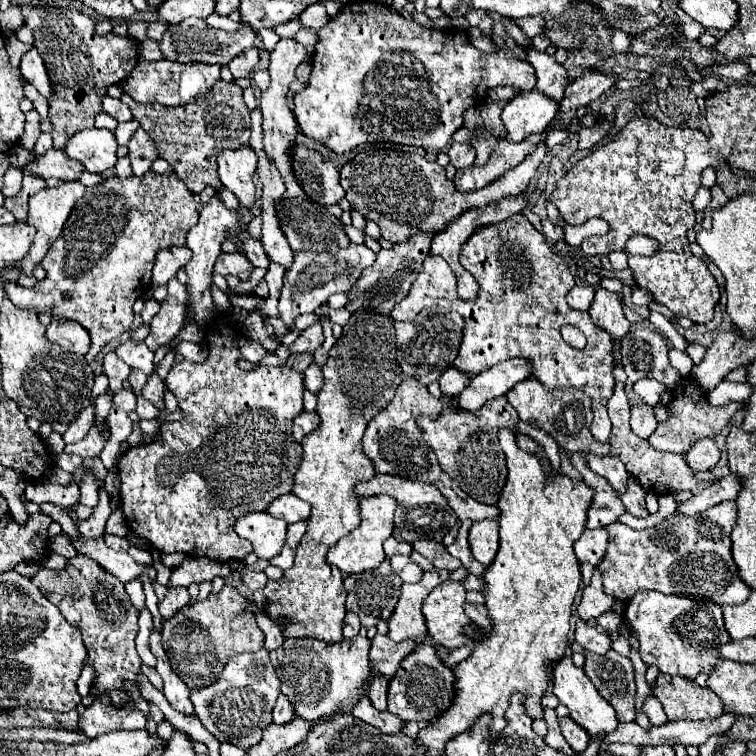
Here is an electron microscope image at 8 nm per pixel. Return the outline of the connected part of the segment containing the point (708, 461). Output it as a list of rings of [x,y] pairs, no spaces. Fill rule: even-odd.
[[[699,439],[699,443],[687,451],[685,459],[693,471],[709,471],[719,461],[719,447],[713,439]]]

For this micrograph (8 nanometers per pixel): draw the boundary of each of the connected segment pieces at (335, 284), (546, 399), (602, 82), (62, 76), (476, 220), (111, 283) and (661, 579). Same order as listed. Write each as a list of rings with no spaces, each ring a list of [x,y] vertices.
[[[351,243],[347,249],[341,249],[339,255],[309,253],[309,251],[295,253],[295,263],[285,273],[285,279],[283,279],[277,317],[285,323],[287,331],[293,331],[295,319],[299,315],[313,313],[333,293],[347,293],[351,289],[351,285],[359,279],[359,273],[363,269],[371,267],[373,263],[375,263],[375,253],[367,245],[355,245],[355,243]]]
[[[529,377],[529,379],[517,383],[505,397],[511,403],[511,407],[515,407],[521,421],[531,423],[533,427],[551,435],[567,455],[581,453],[581,451],[587,451],[587,453],[593,453],[593,455],[607,455],[609,453],[607,445],[599,445],[589,433],[589,427],[591,427],[591,399],[583,391],[577,391],[577,389],[547,391],[539,381]]]
[[[595,69],[583,71],[581,78],[583,80],[576,80],[572,86],[566,88],[565,99],[561,101],[559,107],[559,119],[565,129],[569,129],[579,107],[587,107],[619,81],[615,75],[605,75]]]
[[[25,3],[23,17],[25,25],[35,35],[33,45],[41,53],[53,85],[53,95],[49,97],[49,121],[53,125],[51,137],[55,149],[63,149],[73,133],[93,127],[109,85],[121,83],[137,65],[139,47],[135,47],[131,37],[115,33],[113,37],[97,37],[95,19],[85,17],[79,9],[33,7]]]
[[[517,195],[517,197],[501,199],[483,209],[465,211],[459,219],[449,223],[445,231],[435,235],[435,243],[431,243],[429,253],[443,257],[449,263],[449,267],[455,271],[455,265],[459,265],[459,251],[461,251],[463,243],[467,243],[467,239],[475,231],[479,231],[479,227],[499,223],[515,213],[521,213],[521,209],[525,209],[525,205],[527,205],[527,199],[523,195]]]
[[[149,171],[143,177],[109,177],[95,187],[87,187],[85,195],[75,203],[65,227],[63,235],[49,247],[43,257],[43,269],[47,271],[45,279],[39,281],[33,289],[25,289],[17,283],[7,283],[7,297],[21,309],[35,309],[37,313],[49,311],[57,317],[71,319],[81,323],[91,335],[91,349],[85,355],[95,375],[105,373],[103,365],[97,365],[95,357],[111,339],[117,339],[121,333],[131,329],[133,323],[133,303],[143,297],[151,289],[151,269],[159,249],[171,245],[185,245],[185,233],[197,223],[199,211],[193,199],[193,193],[185,187],[185,183],[175,175],[161,175]]]
[[[723,501],[707,511],[701,511],[697,515],[681,515],[673,513],[659,525],[651,529],[631,529],[621,523],[607,525],[609,531],[609,545],[603,561],[599,563],[599,571],[603,575],[605,593],[615,597],[621,602],[627,602],[639,591],[639,589],[655,589],[665,595],[683,595],[689,599],[703,599],[713,601],[719,605],[725,603],[743,603],[751,591],[749,587],[739,579],[737,567],[731,557],[731,531],[735,525],[735,501]]]

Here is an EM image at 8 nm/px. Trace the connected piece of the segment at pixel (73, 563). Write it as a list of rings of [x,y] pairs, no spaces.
[[[85,555],[71,557],[67,561],[67,567],[61,571],[49,571],[41,567],[37,575],[31,577],[31,581],[41,591],[45,591],[47,599],[59,607],[61,615],[71,625],[79,627],[83,643],[87,647],[87,665],[95,669],[95,679],[89,693],[95,697],[95,701],[113,707],[113,703],[107,699],[109,691],[125,691],[125,681],[139,685],[137,679],[141,673],[141,657],[135,649],[139,611],[131,605],[123,583]]]

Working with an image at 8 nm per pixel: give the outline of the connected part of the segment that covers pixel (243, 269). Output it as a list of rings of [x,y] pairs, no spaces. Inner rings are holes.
[[[221,253],[217,257],[217,263],[215,263],[215,273],[227,277],[227,275],[237,275],[241,281],[249,279],[253,271],[253,265],[249,263],[249,259],[241,253]]]

